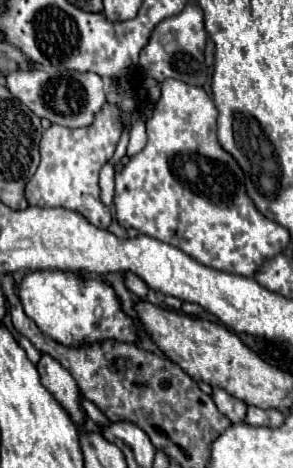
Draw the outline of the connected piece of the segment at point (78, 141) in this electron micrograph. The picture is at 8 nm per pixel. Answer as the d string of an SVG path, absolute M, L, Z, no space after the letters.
M105 102L99 114L95 116L93 124L85 128L71 130L53 124L49 130L45 130L41 138L41 164L37 168L37 174L29 180L29 186L25 188L29 204L39 208L61 206L83 214L91 224L99 228L107 228L113 216L111 216L111 208L101 202L99 170L105 162L111 160L115 152L115 146L123 130L121 124L123 122L121 122L119 106Z

